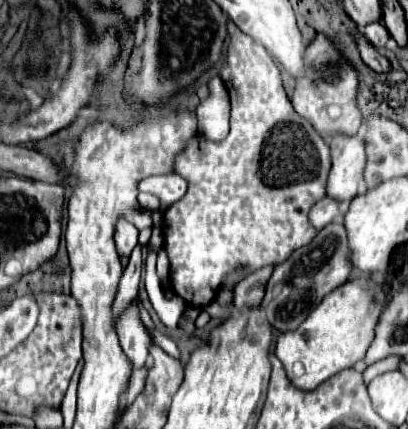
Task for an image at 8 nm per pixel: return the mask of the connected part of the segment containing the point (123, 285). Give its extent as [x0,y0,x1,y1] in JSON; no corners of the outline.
[114,243,142,319]

